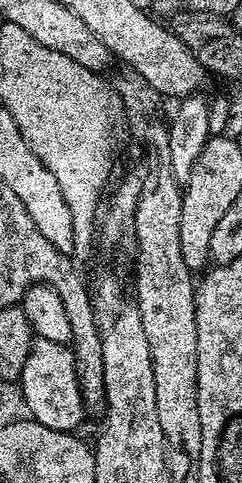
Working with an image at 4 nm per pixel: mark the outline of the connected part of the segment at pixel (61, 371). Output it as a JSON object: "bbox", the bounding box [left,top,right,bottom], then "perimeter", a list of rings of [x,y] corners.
{"bbox":[17,338,85,433],"perimeter":[[[38,338],[32,339],[29,356],[25,358],[25,368],[21,370],[17,384],[18,387],[23,387],[23,400],[27,403],[28,410],[31,411],[28,412],[30,419],[35,420],[41,426],[49,426],[49,430],[70,433],[76,431],[75,427],[83,420],[85,405],[75,369],[75,353],[68,345]]]}

